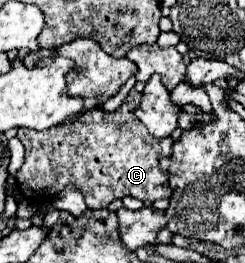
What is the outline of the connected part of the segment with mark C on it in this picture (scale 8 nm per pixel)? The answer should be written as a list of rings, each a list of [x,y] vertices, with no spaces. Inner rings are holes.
[[[136,90],[128,92],[128,98],[116,112],[102,112],[98,108],[88,110],[74,124],[60,124],[56,128],[48,128],[44,132],[36,130],[18,130],[18,138],[26,148],[26,162],[16,172],[16,180],[20,182],[22,194],[30,200],[52,200],[66,184],[74,184],[86,200],[90,210],[108,208],[114,200],[124,196],[134,196],[144,202],[156,202],[160,198],[170,198],[172,190],[168,186],[168,172],[160,168],[160,158],[172,154],[172,138],[156,140],[148,136],[148,130],[140,120],[136,120],[134,110],[140,102],[140,94]],[[66,146],[84,148],[82,164],[74,164],[74,168],[66,168],[58,172],[58,148]]]

